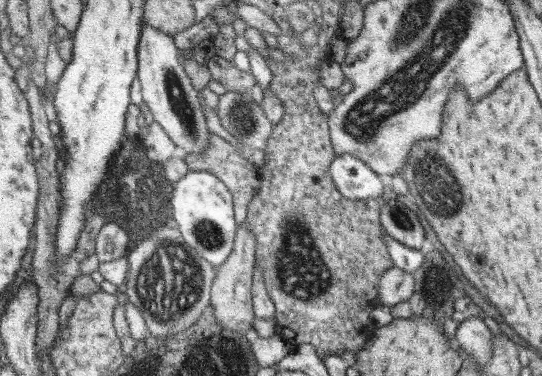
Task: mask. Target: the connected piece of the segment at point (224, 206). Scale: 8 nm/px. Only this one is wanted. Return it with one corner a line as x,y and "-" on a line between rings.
191,171
174,184
172,198
168,201
172,207
174,224
182,232
184,241
194,248
203,258
212,262
217,268
232,254
236,242
238,222
236,221
236,203
234,194
229,190
227,182
217,177
215,173
206,171

